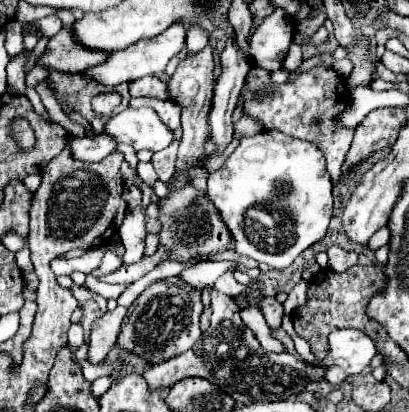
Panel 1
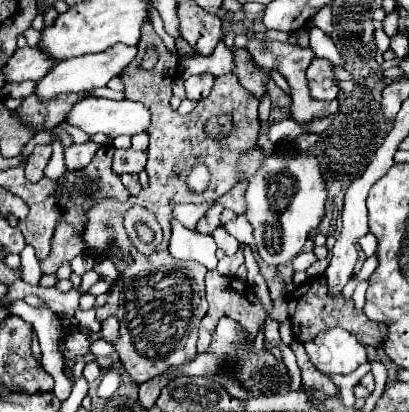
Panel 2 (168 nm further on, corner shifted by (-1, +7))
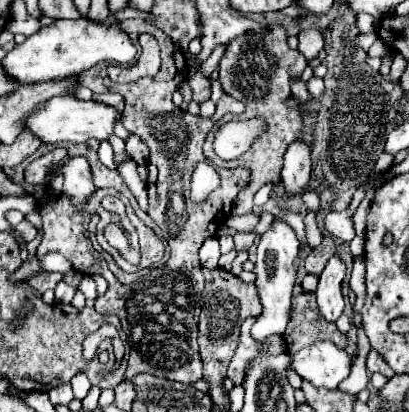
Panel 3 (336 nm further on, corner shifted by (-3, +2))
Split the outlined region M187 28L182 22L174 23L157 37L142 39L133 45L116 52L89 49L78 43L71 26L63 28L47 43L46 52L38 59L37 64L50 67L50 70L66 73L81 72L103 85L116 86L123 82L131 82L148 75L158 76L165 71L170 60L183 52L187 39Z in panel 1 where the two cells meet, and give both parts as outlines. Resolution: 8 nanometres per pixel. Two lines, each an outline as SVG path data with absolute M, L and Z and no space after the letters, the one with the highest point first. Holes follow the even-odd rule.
M182 22L174 23L174 26L168 27L166 31L157 35L157 37L142 39L126 47L126 49L111 52L105 63L96 67L89 67L89 69L86 69L85 74L95 79L95 81L110 87L123 82L136 81L148 75L158 76L165 71L170 60L179 56L179 53L185 49L187 30L187 28L184 28Z
M71 26L63 28L47 43L46 52L37 64L50 67L50 70L66 73L85 73L89 67L96 67L108 60L109 51L89 49L78 43Z

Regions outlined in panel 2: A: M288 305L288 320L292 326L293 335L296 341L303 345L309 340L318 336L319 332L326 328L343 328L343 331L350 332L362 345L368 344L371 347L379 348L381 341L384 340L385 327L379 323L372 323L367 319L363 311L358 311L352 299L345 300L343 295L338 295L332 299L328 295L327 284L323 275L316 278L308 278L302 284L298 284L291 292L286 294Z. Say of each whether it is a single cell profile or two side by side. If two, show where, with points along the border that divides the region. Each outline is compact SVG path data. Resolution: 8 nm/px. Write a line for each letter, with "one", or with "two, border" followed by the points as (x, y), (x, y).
A: one

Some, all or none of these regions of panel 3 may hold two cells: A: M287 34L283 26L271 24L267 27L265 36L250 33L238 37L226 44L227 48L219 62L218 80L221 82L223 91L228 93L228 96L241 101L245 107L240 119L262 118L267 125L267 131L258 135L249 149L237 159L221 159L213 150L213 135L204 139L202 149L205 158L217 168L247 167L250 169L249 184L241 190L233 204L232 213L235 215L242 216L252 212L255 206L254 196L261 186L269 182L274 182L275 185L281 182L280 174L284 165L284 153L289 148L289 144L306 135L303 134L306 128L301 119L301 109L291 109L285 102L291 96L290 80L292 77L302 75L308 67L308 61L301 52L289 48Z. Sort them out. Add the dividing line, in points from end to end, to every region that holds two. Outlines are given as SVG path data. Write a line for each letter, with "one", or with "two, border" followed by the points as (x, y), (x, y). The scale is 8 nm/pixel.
A: one

